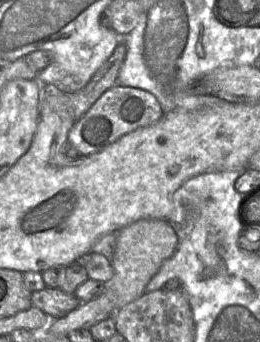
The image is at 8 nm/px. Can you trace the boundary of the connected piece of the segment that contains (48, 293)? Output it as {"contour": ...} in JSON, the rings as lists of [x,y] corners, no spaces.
{"contour":[[[49,287],[32,292],[31,301],[33,306],[55,320],[66,316],[81,304],[75,294]]]}

